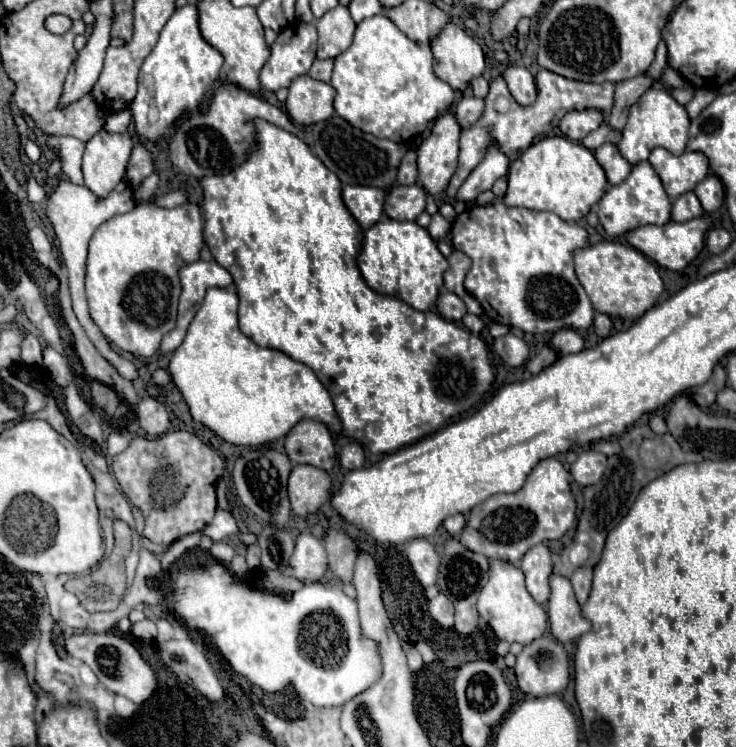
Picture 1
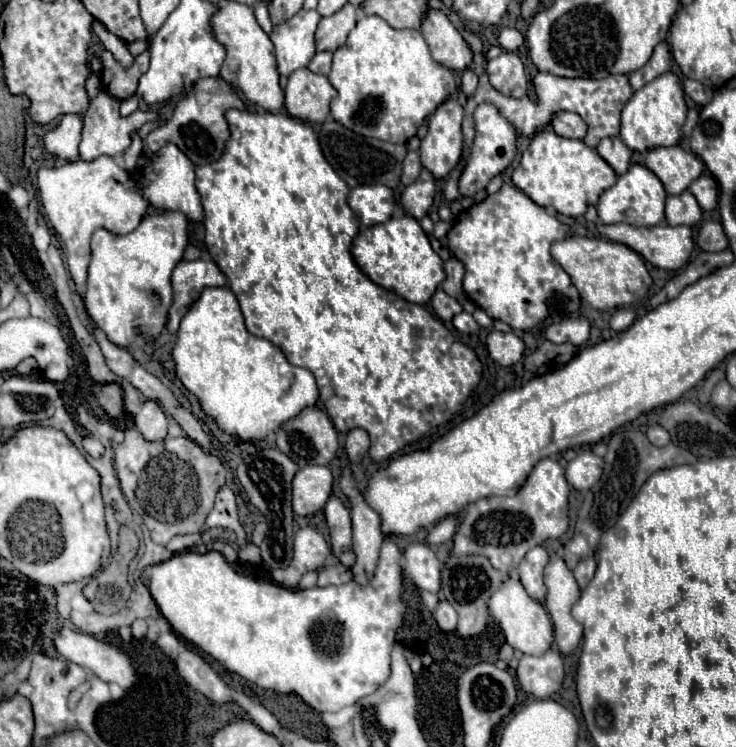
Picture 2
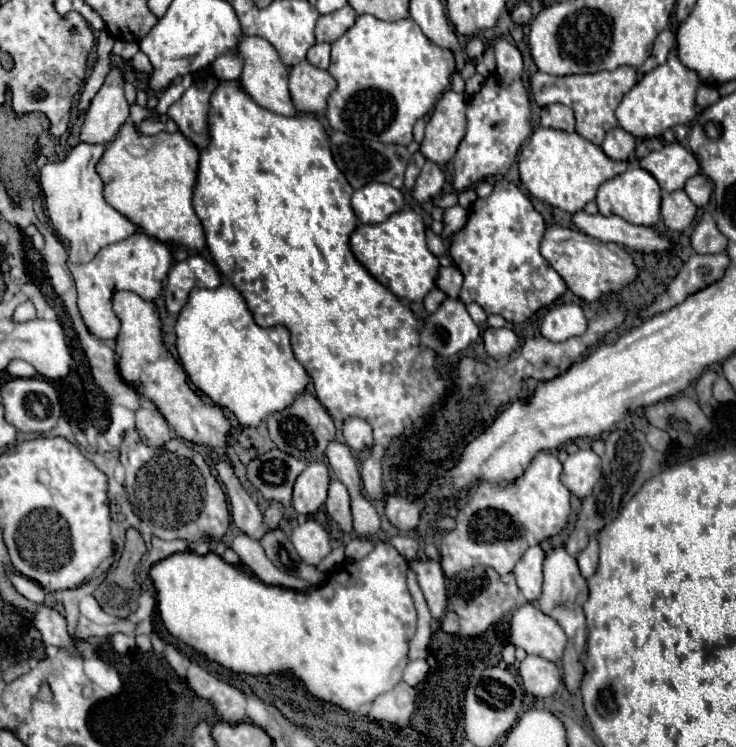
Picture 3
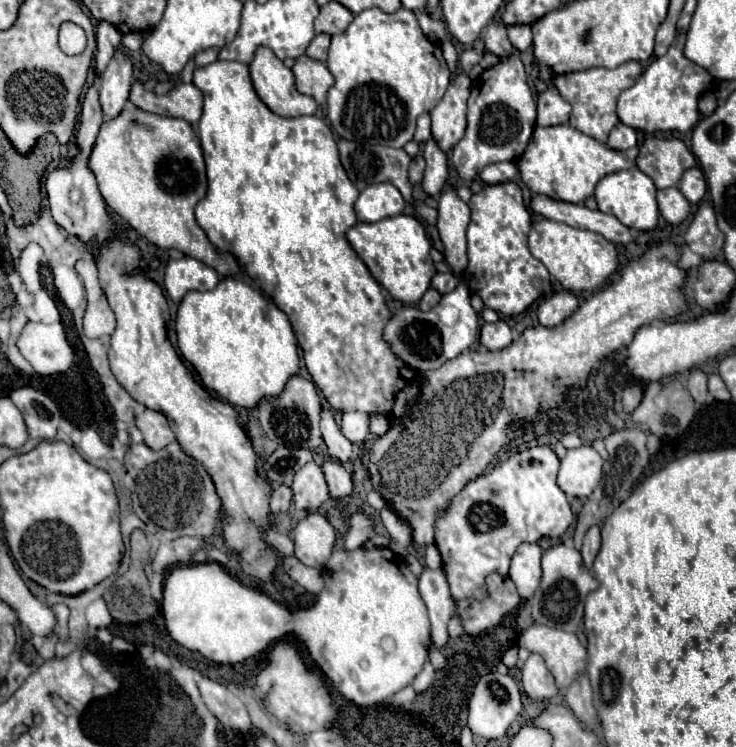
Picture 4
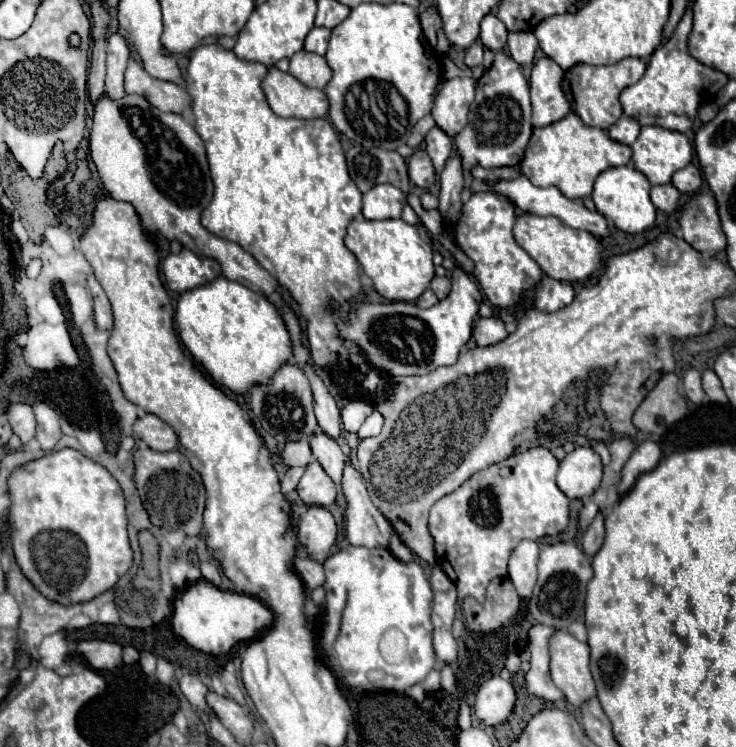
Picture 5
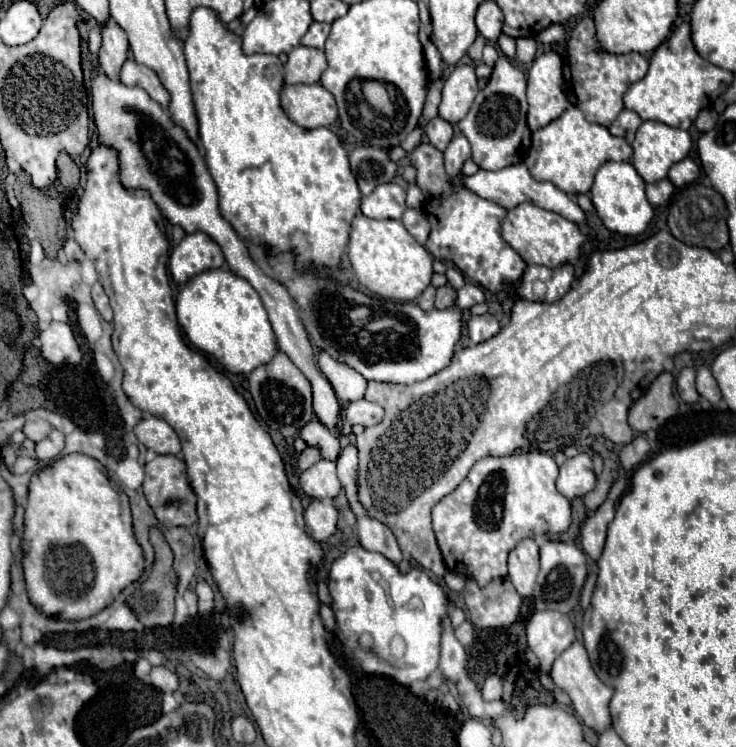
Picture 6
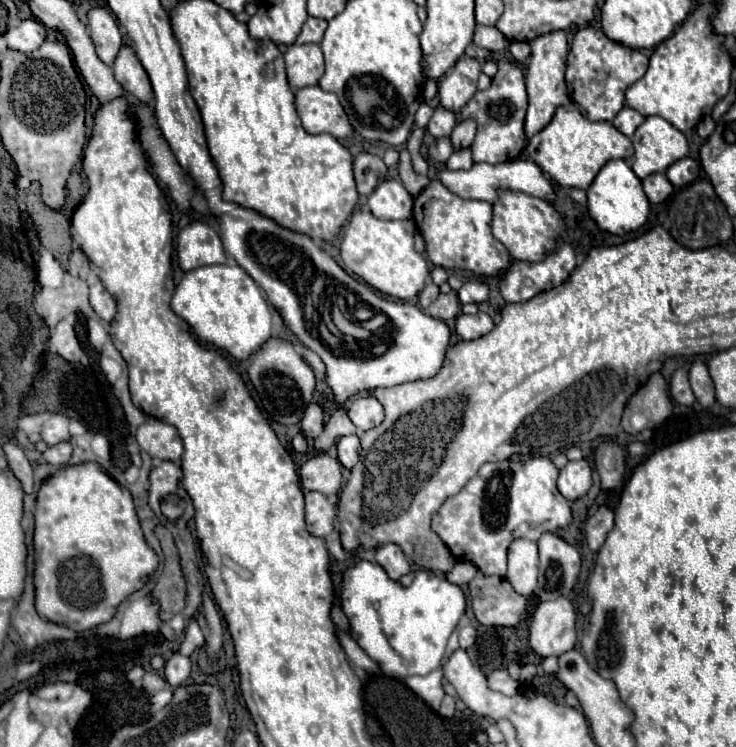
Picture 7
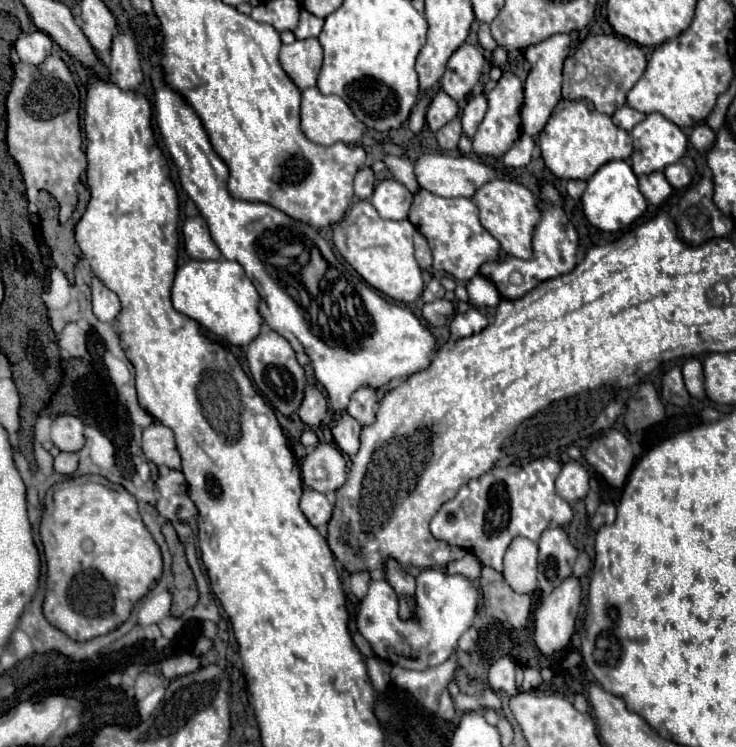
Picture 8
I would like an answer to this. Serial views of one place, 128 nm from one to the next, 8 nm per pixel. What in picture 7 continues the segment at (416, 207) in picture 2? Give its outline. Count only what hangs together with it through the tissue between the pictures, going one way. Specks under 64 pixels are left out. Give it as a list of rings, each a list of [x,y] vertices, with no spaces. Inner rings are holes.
[[[436,106],[434,108],[434,114],[428,122],[428,132],[434,136],[434,138],[440,138],[440,136],[450,136],[452,134],[452,128],[456,126],[456,114],[442,108],[442,106]]]

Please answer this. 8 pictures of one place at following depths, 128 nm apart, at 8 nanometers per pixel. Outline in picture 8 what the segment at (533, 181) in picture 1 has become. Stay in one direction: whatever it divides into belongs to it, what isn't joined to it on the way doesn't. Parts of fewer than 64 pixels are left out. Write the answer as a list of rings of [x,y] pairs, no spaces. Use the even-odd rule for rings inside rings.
[[[576,100],[560,102],[540,132],[542,158],[558,178],[588,180],[602,164],[610,160],[628,160],[632,154],[630,134],[616,126],[608,114],[600,114],[594,106]]]

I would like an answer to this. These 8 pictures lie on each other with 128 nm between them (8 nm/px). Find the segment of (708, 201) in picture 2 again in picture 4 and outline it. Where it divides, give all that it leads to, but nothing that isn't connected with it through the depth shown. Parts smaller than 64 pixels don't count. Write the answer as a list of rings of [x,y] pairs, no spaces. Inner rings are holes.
[[[690,168],[688,172],[684,172],[684,176],[680,178],[678,190],[686,196],[688,202],[700,202],[706,194],[706,180],[704,174],[700,172],[700,168]]]

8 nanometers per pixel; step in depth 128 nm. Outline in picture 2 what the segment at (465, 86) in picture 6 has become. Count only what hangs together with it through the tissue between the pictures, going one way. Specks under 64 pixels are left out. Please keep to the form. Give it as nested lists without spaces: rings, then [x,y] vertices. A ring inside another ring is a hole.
[[[448,98],[428,120],[428,134],[420,144],[422,166],[428,168],[438,180],[450,174],[462,156],[462,118],[464,108]]]

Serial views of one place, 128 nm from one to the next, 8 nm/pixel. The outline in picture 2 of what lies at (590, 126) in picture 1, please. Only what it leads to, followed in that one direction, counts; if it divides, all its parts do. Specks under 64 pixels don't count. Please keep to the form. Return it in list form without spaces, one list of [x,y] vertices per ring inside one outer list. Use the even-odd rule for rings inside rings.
[[[558,112],[552,118],[550,126],[558,136],[564,136],[564,138],[578,138],[580,140],[586,136],[586,124],[574,112]]]

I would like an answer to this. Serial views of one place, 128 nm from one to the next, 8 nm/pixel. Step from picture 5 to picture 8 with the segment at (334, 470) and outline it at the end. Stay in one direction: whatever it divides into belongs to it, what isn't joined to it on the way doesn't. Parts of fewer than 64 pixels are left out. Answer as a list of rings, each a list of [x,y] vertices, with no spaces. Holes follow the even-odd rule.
[[[306,384],[304,388],[304,400],[298,408],[298,414],[300,414],[300,420],[308,426],[320,426],[326,416],[328,416],[328,402],[326,398],[322,396],[322,392],[312,386],[312,384]]]

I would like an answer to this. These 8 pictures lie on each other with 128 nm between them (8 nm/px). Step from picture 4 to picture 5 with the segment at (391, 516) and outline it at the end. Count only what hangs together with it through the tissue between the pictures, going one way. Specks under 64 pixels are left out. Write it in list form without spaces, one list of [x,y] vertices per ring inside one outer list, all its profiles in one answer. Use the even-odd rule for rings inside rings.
[[[392,534],[390,550],[392,550],[392,554],[394,554],[400,562],[410,562],[410,560],[412,560],[412,552],[406,548],[406,544],[404,544],[396,534]]]

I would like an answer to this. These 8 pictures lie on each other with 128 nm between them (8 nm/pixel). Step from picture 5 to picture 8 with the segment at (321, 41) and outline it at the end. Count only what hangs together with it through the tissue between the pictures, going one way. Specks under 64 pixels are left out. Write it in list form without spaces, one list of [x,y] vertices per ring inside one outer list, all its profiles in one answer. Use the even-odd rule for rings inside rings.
[[[300,8],[300,22],[294,30],[294,36],[298,40],[304,40],[304,38],[312,38],[312,36],[318,36],[322,32],[322,26],[324,26],[324,20],[310,14],[308,10]]]

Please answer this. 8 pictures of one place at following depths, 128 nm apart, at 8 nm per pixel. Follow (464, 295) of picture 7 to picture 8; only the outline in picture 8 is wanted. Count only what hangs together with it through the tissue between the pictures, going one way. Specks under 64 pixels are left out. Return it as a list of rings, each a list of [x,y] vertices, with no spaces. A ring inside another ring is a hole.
[[[474,276],[470,282],[472,282],[472,288],[466,288],[470,304],[474,304],[474,306],[498,306],[500,296],[498,296],[496,288],[492,288],[492,284],[488,284],[488,280],[484,280],[484,276]]]

